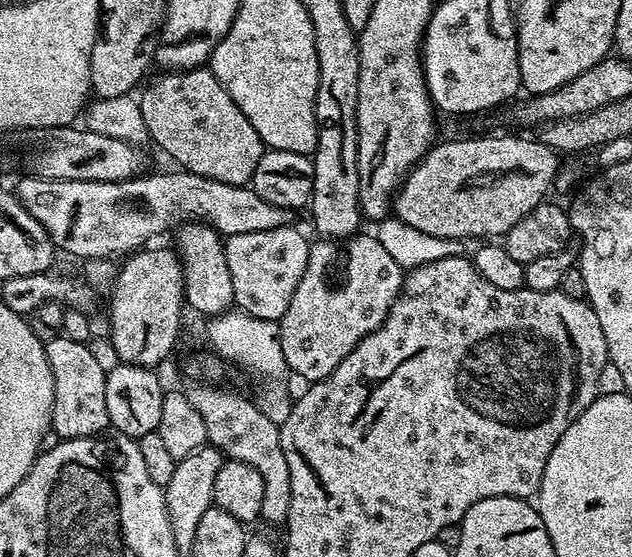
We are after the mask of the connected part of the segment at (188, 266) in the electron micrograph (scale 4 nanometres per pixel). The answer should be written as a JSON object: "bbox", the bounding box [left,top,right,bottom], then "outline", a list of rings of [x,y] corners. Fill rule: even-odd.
{"bbox":[177,222,235,318],"outline":[[[188,222],[178,229],[179,244],[177,251],[180,260],[183,261],[183,293],[185,304],[188,309],[200,312],[205,318],[220,316],[235,303],[233,294],[233,278],[229,274],[229,262],[225,262],[224,241],[218,232],[202,222]]]}

